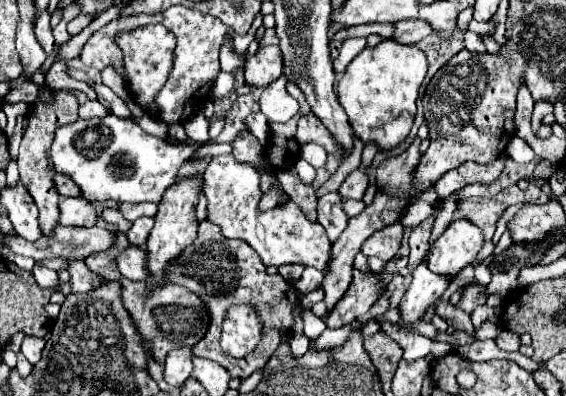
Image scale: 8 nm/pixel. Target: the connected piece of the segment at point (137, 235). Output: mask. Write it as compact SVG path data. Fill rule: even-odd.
M140 217L133 224L127 233L130 244L142 247L154 226L153 217Z

